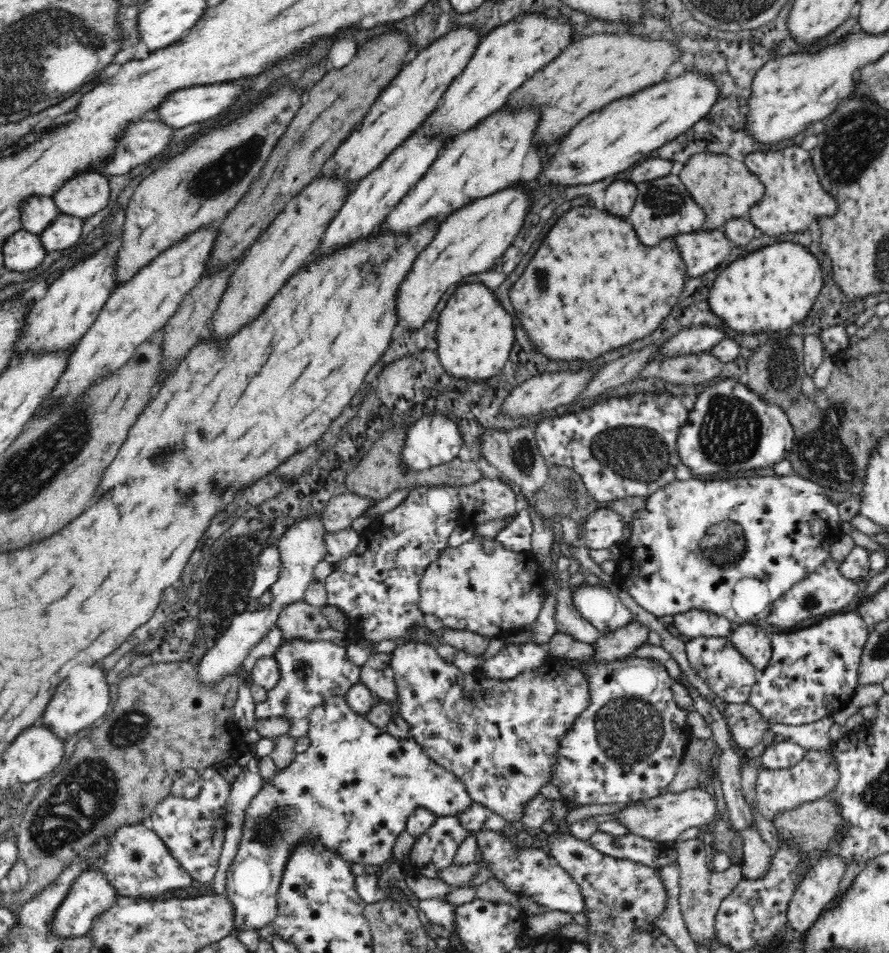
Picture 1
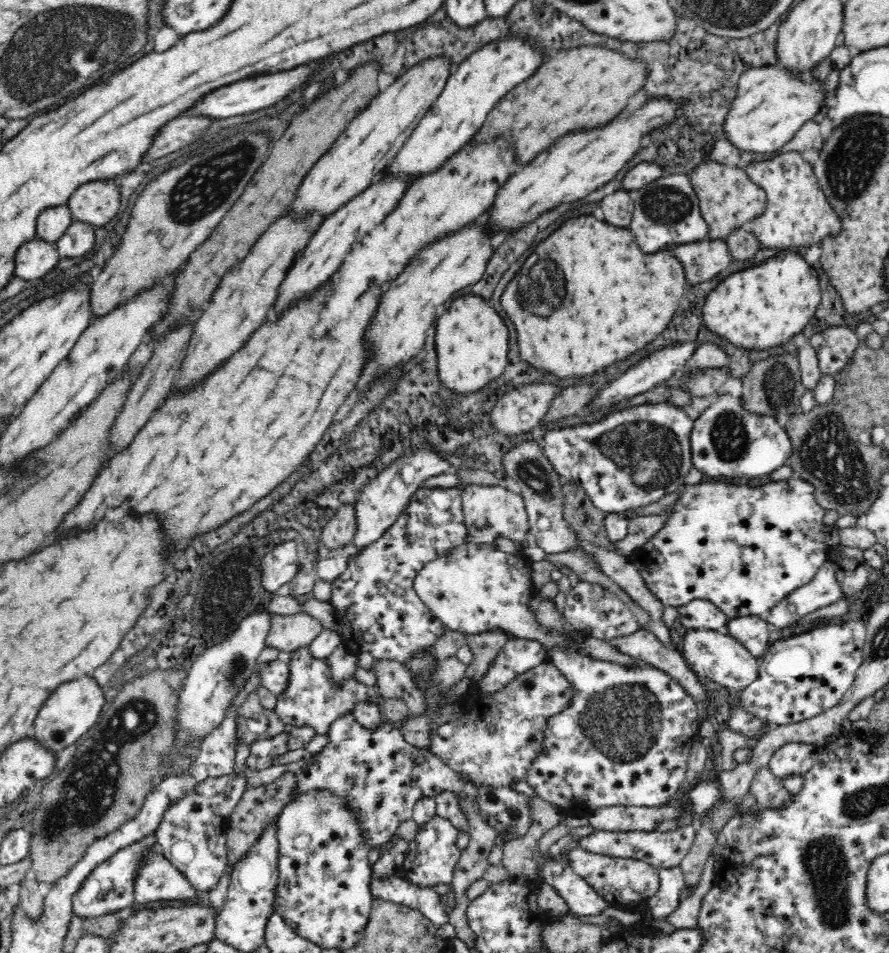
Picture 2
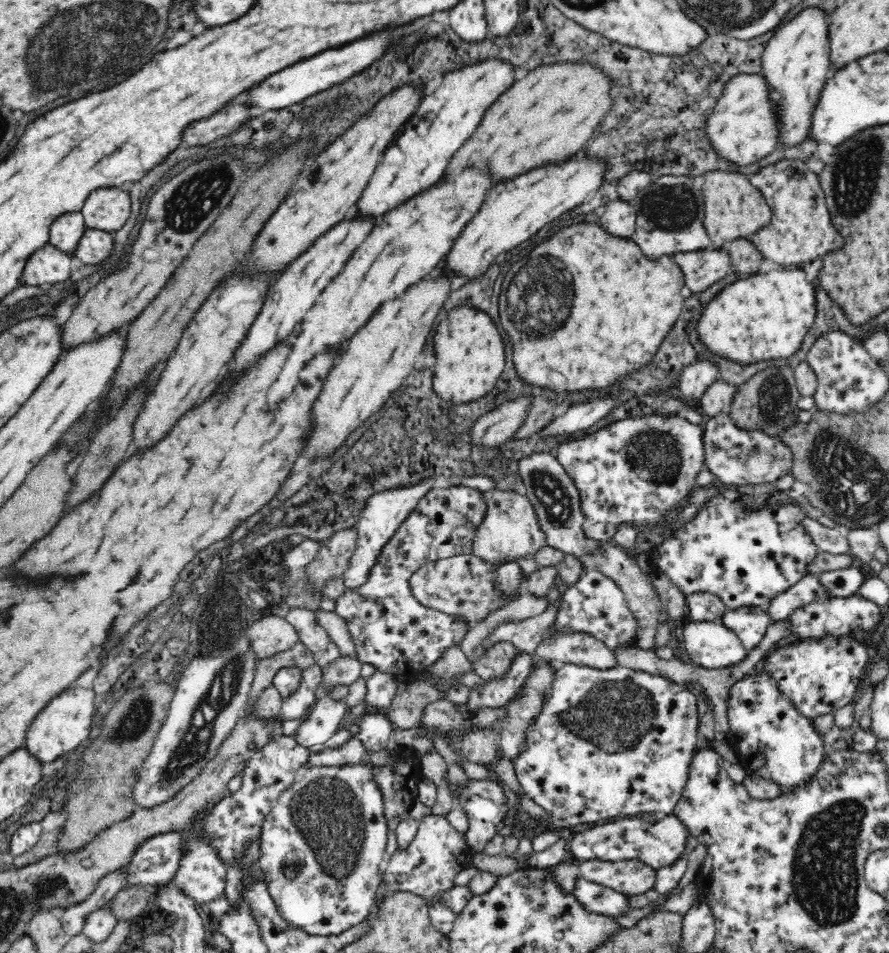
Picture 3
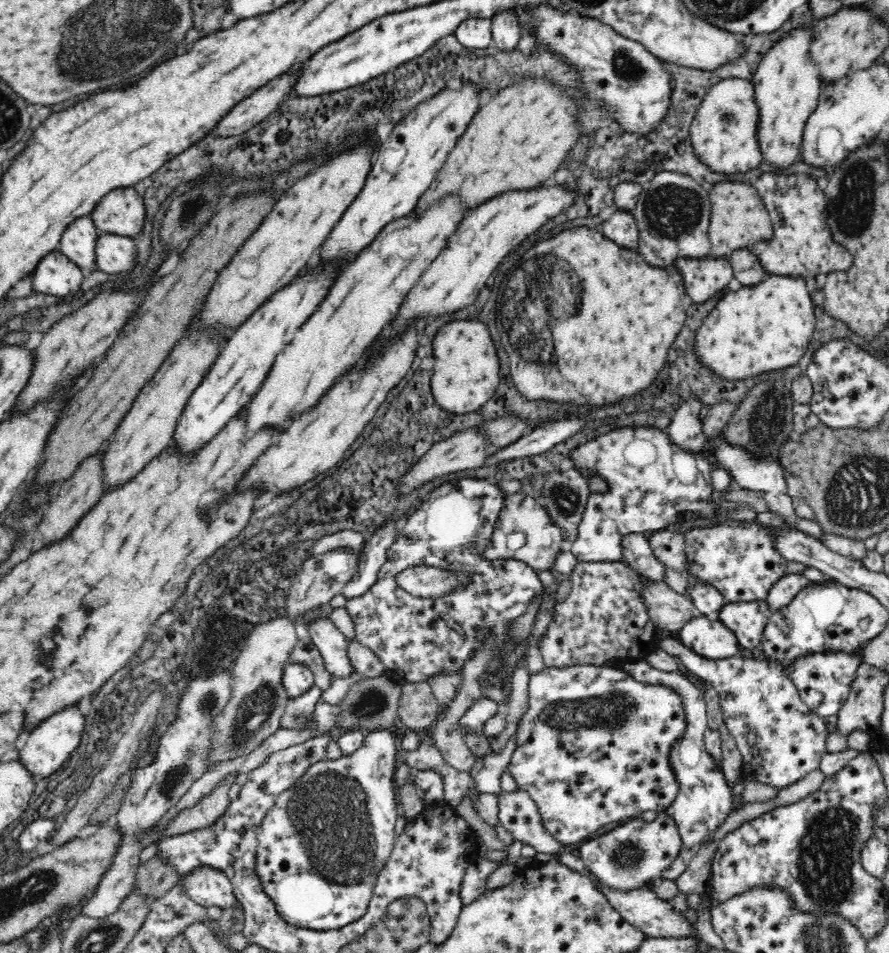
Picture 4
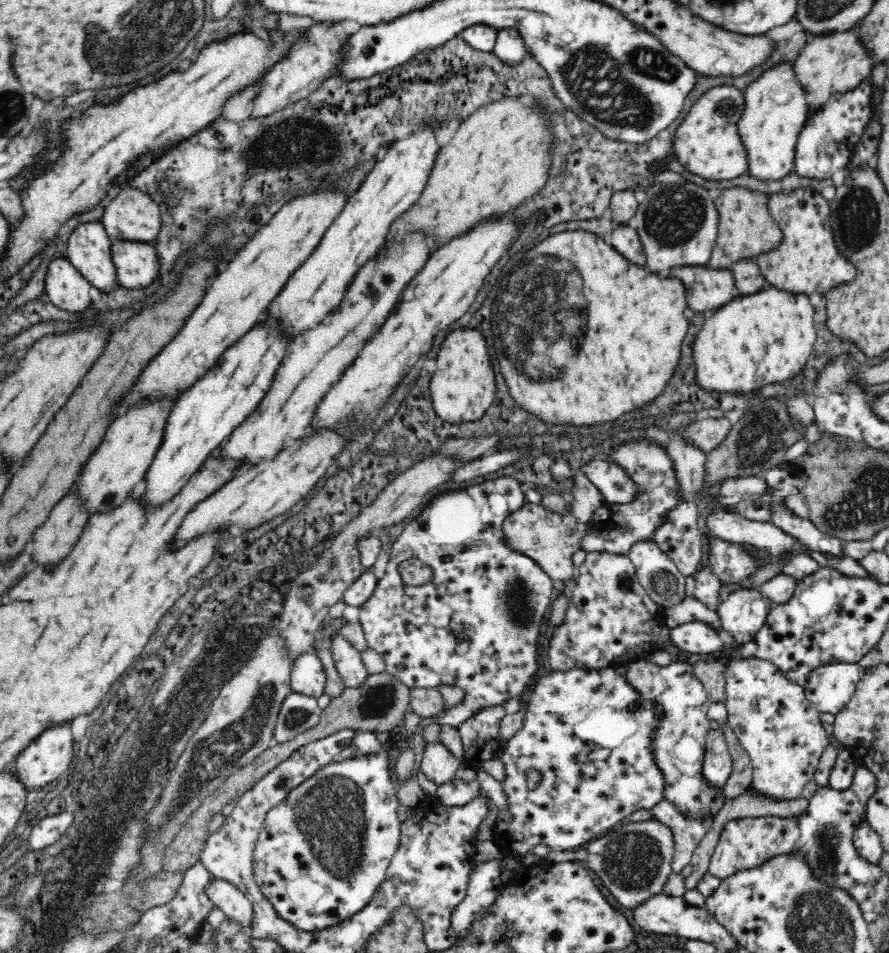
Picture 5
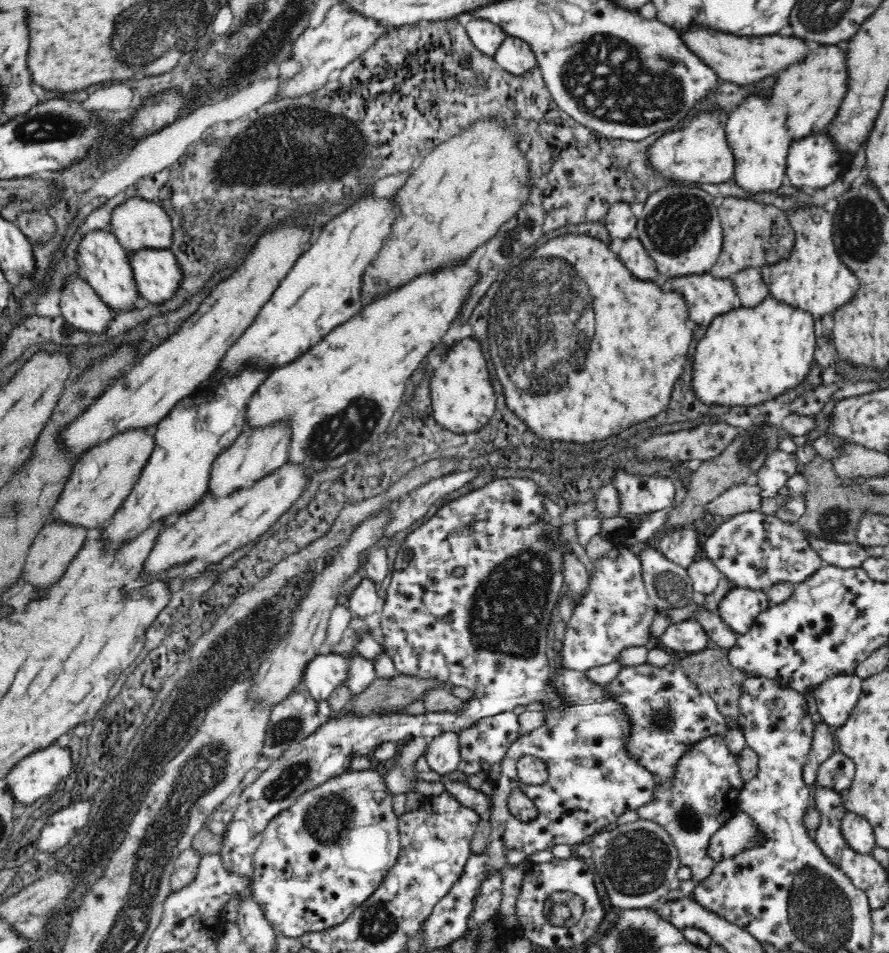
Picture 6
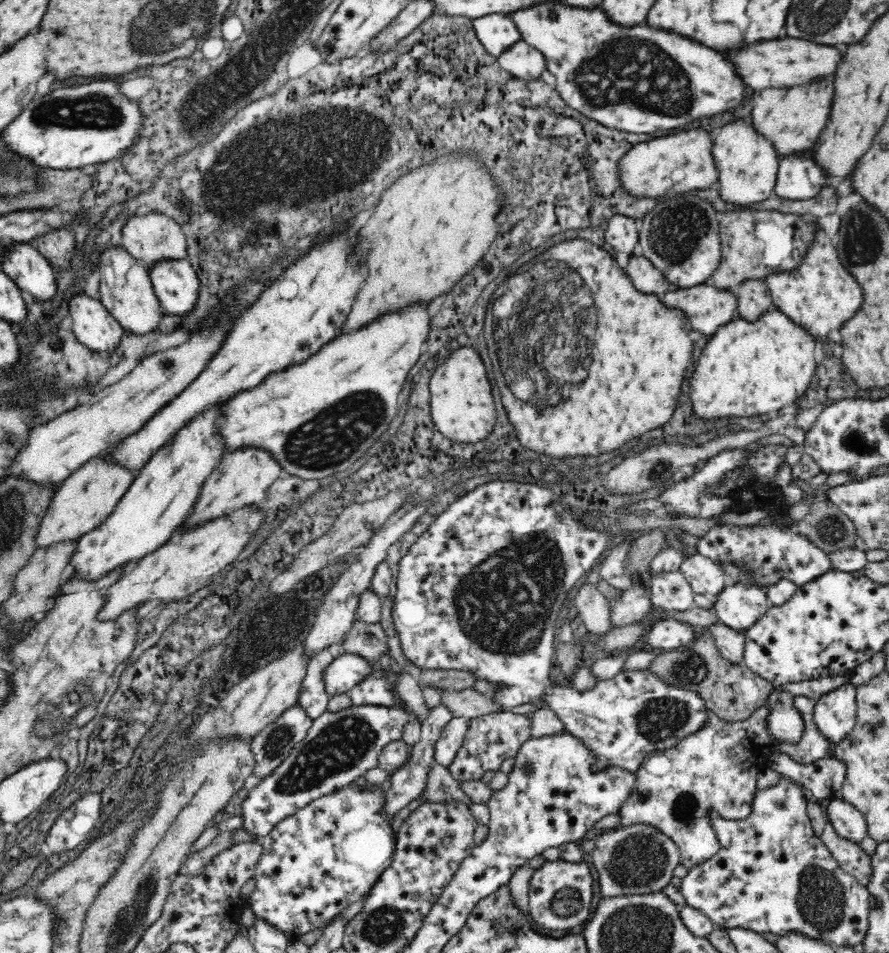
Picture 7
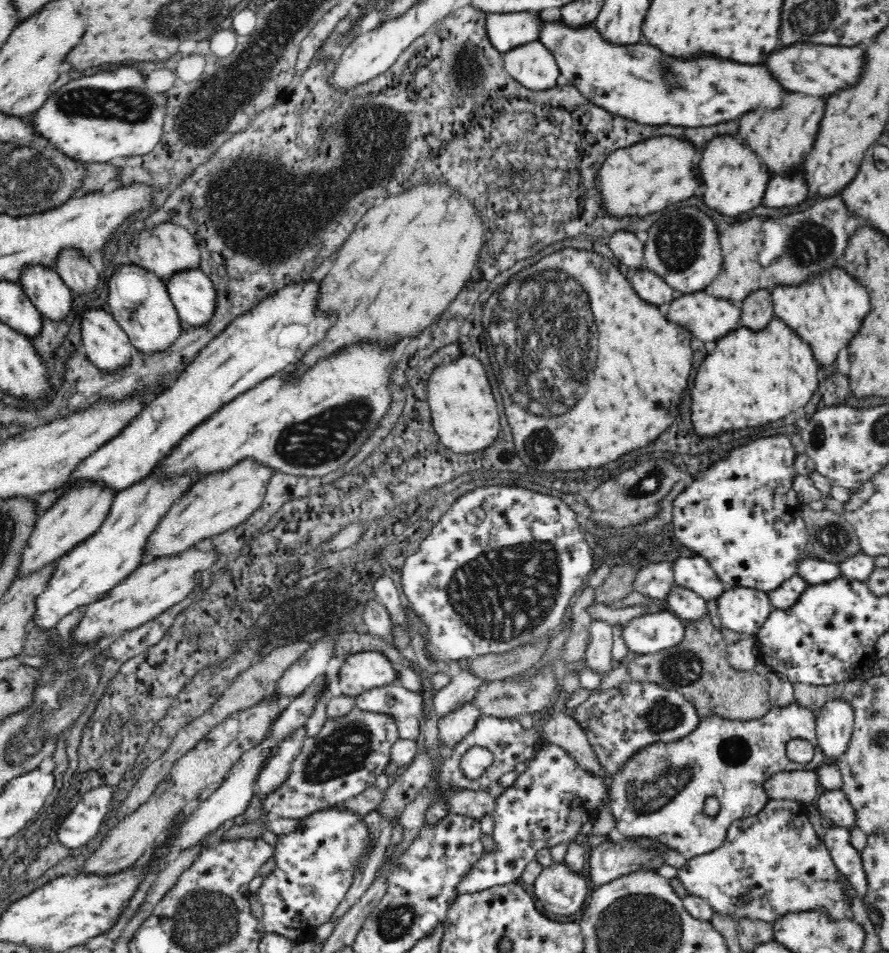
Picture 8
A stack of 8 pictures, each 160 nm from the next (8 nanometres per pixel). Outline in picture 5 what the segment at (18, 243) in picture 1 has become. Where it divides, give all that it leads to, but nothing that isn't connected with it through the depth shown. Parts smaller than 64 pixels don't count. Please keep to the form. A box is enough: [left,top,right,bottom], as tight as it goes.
[44,257,90,312]

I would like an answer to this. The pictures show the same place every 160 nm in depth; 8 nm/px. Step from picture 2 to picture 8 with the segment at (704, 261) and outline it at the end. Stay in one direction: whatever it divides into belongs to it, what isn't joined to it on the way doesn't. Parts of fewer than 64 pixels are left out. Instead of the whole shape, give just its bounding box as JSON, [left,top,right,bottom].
[666,292,741,340]

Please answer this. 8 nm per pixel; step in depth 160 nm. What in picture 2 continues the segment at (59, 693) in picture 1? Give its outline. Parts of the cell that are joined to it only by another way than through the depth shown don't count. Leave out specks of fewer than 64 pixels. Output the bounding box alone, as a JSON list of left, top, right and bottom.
[31,676,105,754]

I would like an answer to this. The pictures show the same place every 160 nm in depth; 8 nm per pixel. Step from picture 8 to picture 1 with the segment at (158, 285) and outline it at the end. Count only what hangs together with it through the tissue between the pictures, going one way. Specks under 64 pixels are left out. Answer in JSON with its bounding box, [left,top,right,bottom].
[20,196,60,235]

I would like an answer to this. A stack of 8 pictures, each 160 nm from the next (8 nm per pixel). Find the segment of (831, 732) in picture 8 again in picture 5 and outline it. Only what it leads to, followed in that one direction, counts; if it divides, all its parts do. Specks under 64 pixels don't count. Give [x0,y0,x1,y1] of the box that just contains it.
[804,662,863,714]

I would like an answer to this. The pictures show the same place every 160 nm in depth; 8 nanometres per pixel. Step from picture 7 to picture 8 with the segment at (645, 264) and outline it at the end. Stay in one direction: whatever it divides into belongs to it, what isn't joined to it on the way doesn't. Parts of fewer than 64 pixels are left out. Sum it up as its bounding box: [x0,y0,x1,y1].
[628,267,678,306]

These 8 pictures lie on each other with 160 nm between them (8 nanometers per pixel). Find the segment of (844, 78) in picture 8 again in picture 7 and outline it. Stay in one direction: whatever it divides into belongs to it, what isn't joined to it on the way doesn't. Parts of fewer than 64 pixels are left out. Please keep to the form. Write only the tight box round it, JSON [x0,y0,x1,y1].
[726,38,840,90]

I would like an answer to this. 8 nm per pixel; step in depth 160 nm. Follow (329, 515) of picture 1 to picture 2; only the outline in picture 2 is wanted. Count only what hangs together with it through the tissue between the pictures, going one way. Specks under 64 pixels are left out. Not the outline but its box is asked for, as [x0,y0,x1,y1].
[320,504,357,551]

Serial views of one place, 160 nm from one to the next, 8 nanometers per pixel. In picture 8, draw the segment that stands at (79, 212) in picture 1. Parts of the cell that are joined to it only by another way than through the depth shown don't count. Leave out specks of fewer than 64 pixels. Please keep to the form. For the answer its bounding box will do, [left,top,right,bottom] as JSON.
[136,222,200,281]

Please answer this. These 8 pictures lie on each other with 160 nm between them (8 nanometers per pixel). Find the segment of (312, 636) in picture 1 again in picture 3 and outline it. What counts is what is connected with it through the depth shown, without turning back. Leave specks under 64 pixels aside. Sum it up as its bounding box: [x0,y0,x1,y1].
[248,616,300,659]

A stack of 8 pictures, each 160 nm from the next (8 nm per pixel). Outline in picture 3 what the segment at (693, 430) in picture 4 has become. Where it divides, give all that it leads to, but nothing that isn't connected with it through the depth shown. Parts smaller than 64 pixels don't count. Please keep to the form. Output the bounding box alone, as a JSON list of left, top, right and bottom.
[678,358,720,406]

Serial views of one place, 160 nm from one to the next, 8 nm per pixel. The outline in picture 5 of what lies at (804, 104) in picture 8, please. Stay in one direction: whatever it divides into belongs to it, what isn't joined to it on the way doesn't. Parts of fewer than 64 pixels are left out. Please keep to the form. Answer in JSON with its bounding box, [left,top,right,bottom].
[793,28,872,114]

